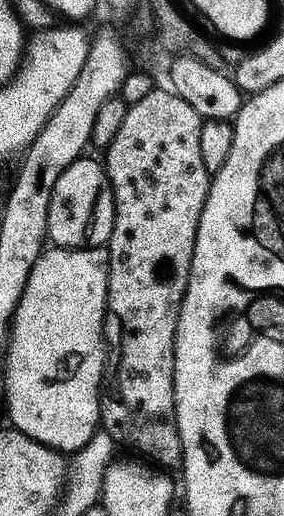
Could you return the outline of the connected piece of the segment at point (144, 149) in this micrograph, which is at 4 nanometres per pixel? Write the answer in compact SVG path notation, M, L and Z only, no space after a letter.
M153 89L142 97L142 101L131 104L122 121L122 127L115 134L111 144L106 148L106 154L102 162L108 172L108 180L112 183L112 196L114 197L114 229L110 233L106 244L108 252L108 311L114 318L120 322L120 360L116 363L116 392L112 396L107 396L106 401L100 404L100 423L103 430L110 433L110 437L117 444L125 443L128 447L133 447L136 451L141 451L145 460L166 467L179 468L184 462L182 453L182 441L178 437L178 425L176 424L176 410L174 409L174 337L178 329L178 313L184 300L184 294L188 288L188 279L190 278L190 265L194 257L194 241L198 233L198 221L202 209L206 205L208 196L208 185L210 174L206 166L202 163L201 150L199 148L199 137L202 135L202 129L205 120L200 118L200 114L190 106L187 101L182 101L170 89Z

